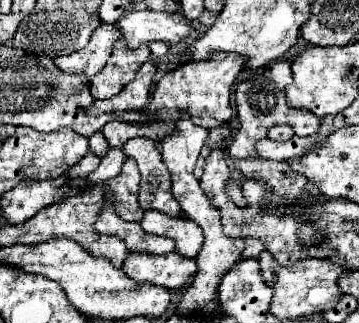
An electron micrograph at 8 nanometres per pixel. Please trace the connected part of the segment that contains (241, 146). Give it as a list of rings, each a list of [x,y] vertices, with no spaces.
[[[280,59],[276,63],[272,63],[270,67],[260,69],[256,75],[244,79],[238,87],[236,87],[236,113],[238,113],[238,121],[240,121],[240,129],[236,131],[234,141],[228,147],[228,153],[232,159],[254,159],[258,157],[256,151],[256,143],[268,137],[268,129],[274,125],[290,125],[294,129],[296,135],[304,137],[304,135],[314,135],[320,127],[320,119],[304,109],[294,109],[288,105],[284,89],[278,91],[278,87],[286,87],[286,83],[290,83],[292,79],[292,71],[290,71],[290,63]]]

